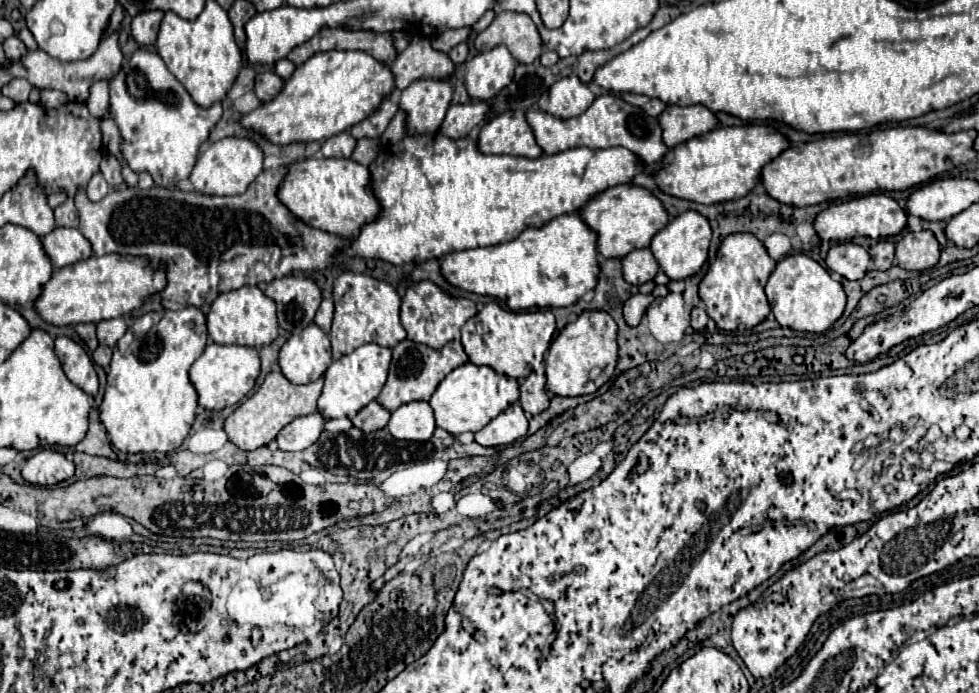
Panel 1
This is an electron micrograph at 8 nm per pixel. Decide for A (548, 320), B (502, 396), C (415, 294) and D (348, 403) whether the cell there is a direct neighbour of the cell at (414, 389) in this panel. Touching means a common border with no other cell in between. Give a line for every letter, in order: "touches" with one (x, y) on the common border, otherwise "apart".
A: touches (464, 350)
B: touches (445, 376)
C: touches (431, 346)
D: touches (386, 376)

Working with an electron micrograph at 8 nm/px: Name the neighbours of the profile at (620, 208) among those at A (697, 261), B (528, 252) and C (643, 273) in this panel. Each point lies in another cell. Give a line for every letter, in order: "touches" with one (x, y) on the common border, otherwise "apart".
A: touches (657, 232)
B: touches (592, 229)
C: touches (633, 250)

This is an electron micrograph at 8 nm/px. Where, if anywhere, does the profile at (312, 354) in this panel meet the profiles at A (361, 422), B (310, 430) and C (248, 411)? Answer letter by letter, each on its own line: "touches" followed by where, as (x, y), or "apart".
A: apart
B: apart
C: touches (297, 383)

